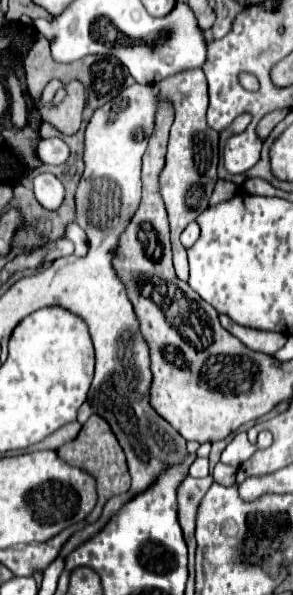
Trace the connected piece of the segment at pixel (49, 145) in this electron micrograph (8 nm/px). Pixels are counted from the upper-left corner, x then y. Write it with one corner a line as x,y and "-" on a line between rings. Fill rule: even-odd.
48,138
48,140
40,140
36,146
36,156
42,164
64,164
70,156
68,146
62,142
62,138

